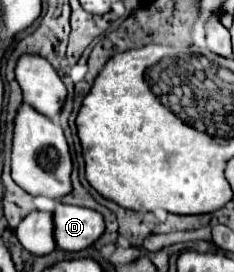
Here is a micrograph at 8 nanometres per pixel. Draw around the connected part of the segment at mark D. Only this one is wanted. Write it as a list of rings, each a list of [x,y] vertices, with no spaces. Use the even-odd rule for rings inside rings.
[[[58,203],[54,209],[54,239],[62,251],[82,251],[104,231],[98,211]]]

